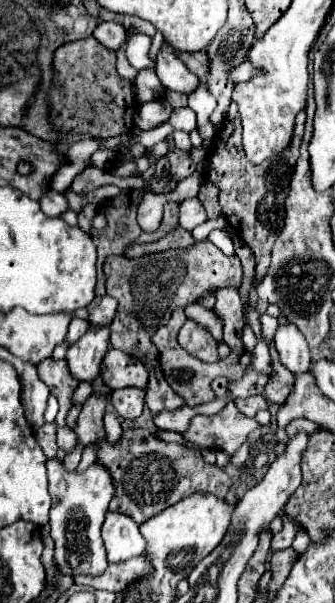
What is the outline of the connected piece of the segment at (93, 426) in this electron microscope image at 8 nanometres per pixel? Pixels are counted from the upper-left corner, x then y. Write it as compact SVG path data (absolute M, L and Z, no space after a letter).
M93 393L83 403L83 409L77 417L77 425L73 429L77 433L81 445L95 443L97 439L101 439L105 435L105 429L103 429L105 407L107 407L107 395L103 395L103 393L99 393L99 395Z

